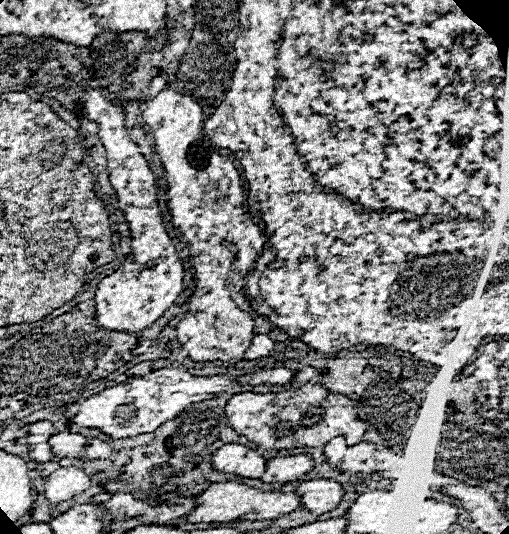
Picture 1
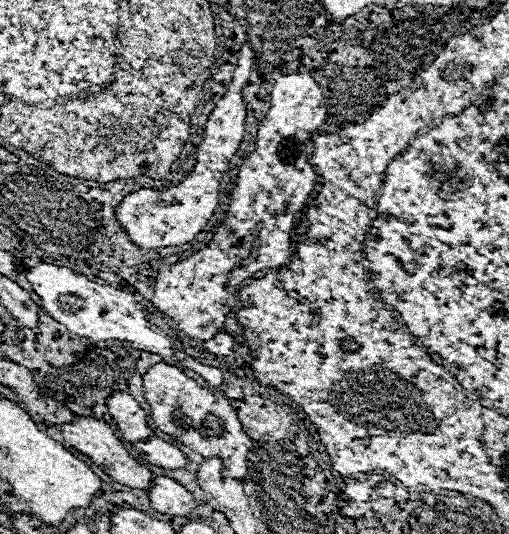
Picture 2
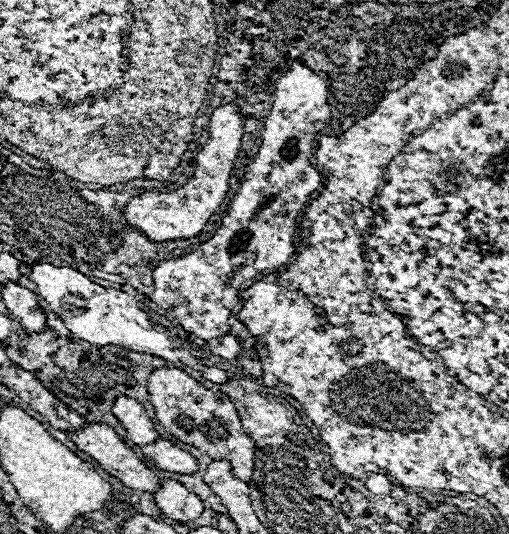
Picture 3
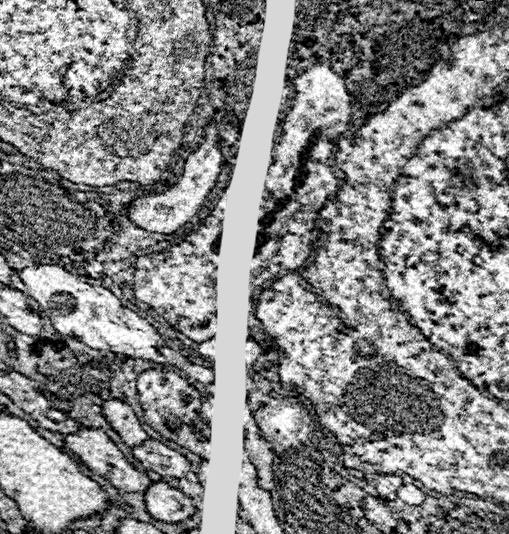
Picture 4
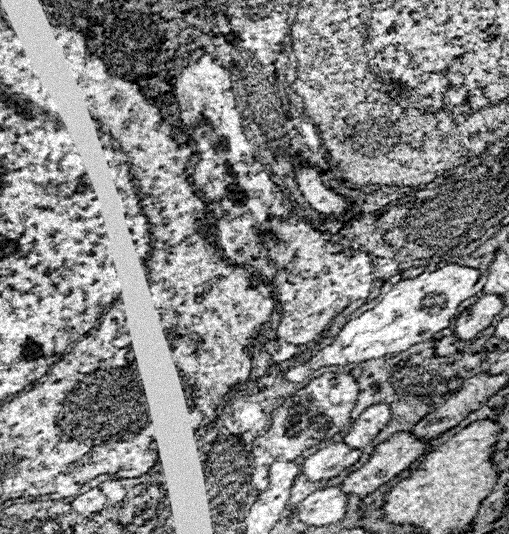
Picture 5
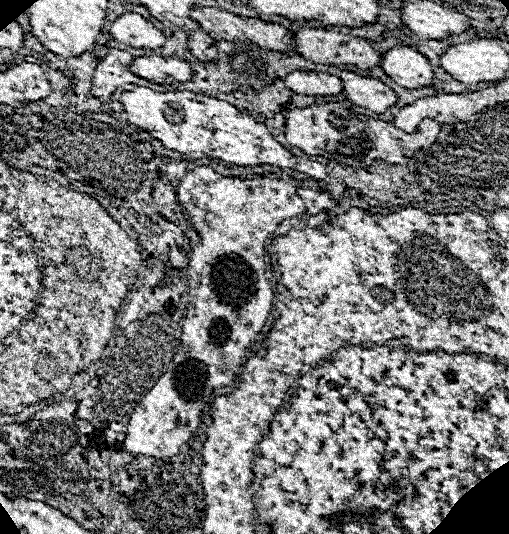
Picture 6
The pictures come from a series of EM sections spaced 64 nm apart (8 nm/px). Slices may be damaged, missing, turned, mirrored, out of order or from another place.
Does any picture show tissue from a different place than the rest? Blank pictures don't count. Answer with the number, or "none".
none

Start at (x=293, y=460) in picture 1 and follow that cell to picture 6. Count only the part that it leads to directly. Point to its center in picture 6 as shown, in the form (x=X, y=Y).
(x=374, y=94)

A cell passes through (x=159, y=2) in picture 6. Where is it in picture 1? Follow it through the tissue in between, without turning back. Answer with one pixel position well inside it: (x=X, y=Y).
(x=76, y=529)

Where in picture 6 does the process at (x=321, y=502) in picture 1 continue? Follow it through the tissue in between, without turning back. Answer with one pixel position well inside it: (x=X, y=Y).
(x=403, y=64)

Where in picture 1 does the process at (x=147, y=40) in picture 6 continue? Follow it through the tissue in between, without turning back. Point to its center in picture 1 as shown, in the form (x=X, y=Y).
(x=65, y=484)

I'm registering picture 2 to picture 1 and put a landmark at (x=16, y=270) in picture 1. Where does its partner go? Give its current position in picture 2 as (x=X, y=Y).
(x=79, y=124)

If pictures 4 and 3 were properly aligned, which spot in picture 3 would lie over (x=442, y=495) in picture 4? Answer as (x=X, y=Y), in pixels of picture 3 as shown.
(x=429, y=494)

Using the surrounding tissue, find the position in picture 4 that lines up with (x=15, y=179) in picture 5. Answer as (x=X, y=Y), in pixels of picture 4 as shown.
(x=498, y=178)

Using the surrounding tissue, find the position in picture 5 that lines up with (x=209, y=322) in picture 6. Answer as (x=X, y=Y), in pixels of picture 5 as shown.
(x=250, y=194)

